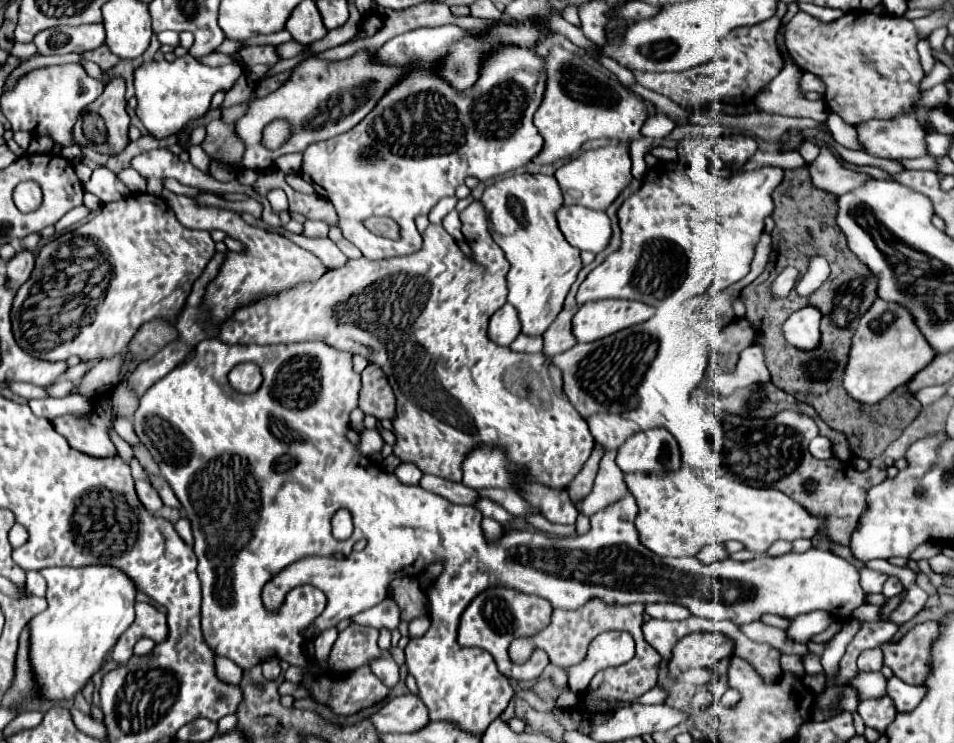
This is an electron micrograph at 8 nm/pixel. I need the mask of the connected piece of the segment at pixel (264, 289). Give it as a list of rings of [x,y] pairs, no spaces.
[[[164,190],[162,198],[174,210],[180,224],[184,224],[186,228],[207,230],[209,232],[222,230],[230,238],[244,244],[242,252],[226,252],[226,258],[224,258],[222,266],[220,266],[216,278],[212,278],[210,284],[206,286],[206,294],[202,298],[200,308],[204,312],[204,332],[208,336],[212,336],[212,338],[218,336],[222,324],[226,324],[234,316],[234,312],[238,308],[256,304],[258,300],[280,294],[282,290],[290,290],[290,288],[294,288],[298,284],[316,282],[330,270],[312,252],[300,248],[298,244],[294,244],[292,240],[288,240],[284,236],[270,234],[270,232],[264,232],[260,228],[254,228],[254,226],[246,224],[242,220],[242,216],[232,212],[232,210],[198,208],[194,204],[194,200],[190,200],[188,196],[180,196],[180,194],[174,194],[170,190]]]

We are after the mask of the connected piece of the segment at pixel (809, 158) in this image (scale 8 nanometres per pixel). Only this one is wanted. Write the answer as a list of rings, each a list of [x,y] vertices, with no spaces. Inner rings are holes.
[[[802,142],[802,144],[800,144],[800,154],[802,154],[804,160],[810,164],[810,162],[814,162],[816,156],[820,154],[820,148],[814,146],[814,144],[810,144],[810,142]]]

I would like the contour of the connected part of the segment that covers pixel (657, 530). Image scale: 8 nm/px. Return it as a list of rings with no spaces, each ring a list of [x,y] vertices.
[[[686,466],[674,474],[630,474],[628,482],[630,494],[636,496],[640,506],[640,512],[634,520],[640,532],[640,542],[658,556],[696,556],[704,546],[714,542],[724,544],[726,540],[738,540],[748,550],[766,552],[776,540],[792,542],[796,538],[812,538],[820,528],[818,520],[814,520],[798,502],[790,500],[776,488],[758,490],[724,476],[720,478],[720,484],[708,484],[704,476],[696,476]]]

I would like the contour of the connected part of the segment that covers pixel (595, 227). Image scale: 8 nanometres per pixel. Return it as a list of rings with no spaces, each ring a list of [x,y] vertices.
[[[562,206],[556,216],[558,226],[570,246],[594,254],[608,246],[612,228],[606,212],[596,212],[582,206]]]

